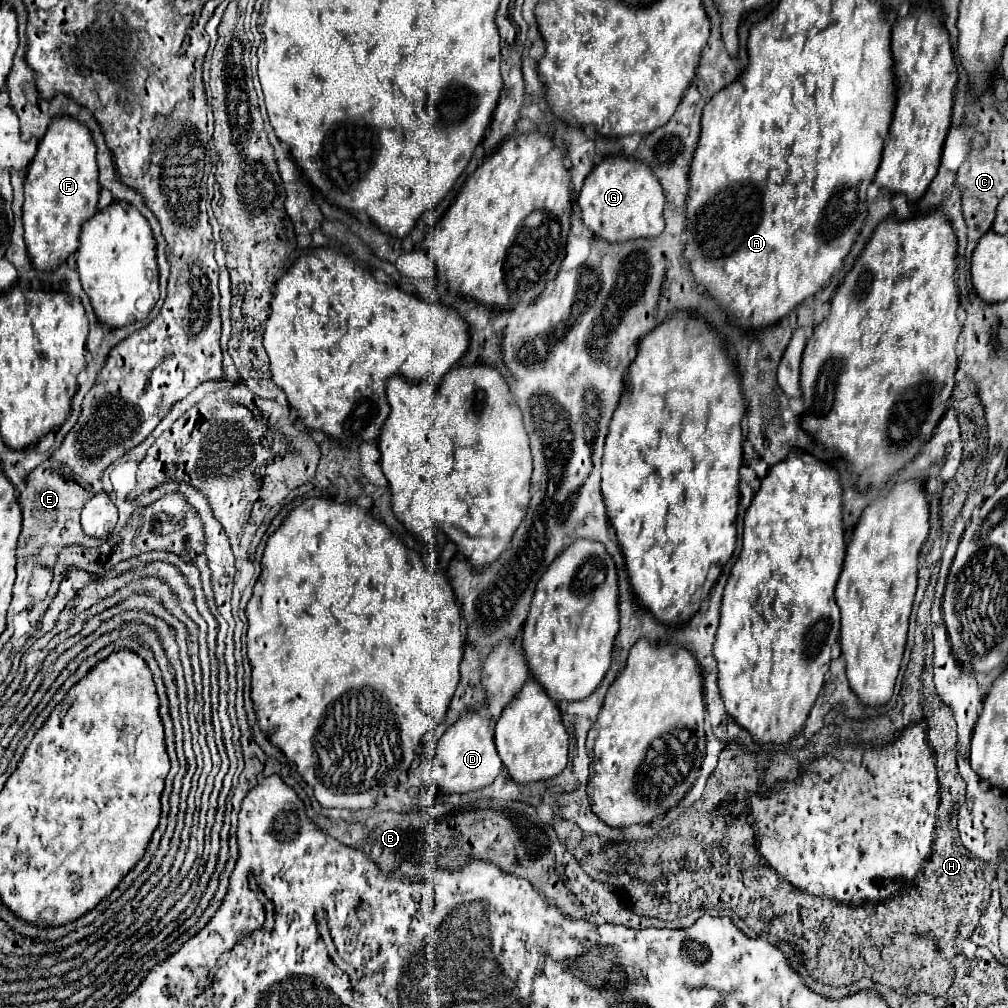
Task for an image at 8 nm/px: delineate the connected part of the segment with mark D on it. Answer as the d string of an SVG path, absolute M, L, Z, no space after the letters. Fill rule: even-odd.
M464 712L460 720L446 730L438 742L434 758L434 784L444 794L466 794L490 786L502 770L502 760L494 746L494 732L490 730L490 718L482 712Z

